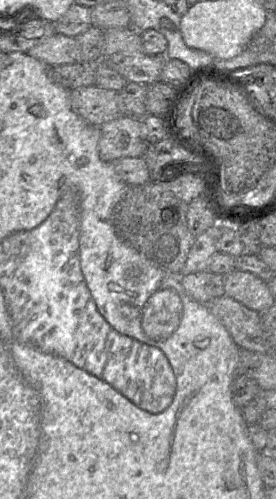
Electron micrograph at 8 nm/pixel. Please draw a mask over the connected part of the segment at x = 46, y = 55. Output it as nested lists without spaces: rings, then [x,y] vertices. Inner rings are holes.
[[[55,33],[26,53],[47,66],[72,64],[77,58],[77,41],[74,37]]]

